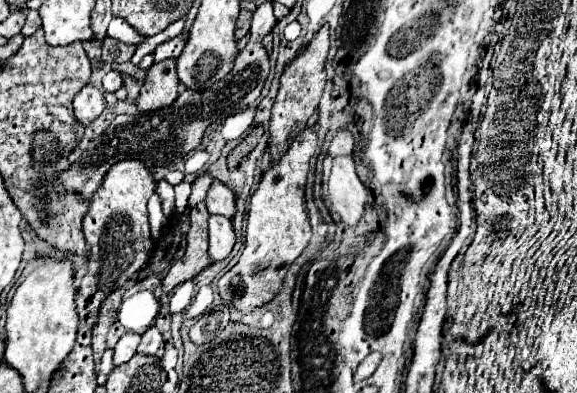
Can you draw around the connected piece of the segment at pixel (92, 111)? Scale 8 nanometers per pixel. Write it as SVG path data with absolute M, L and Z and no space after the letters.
M84 86L76 98L74 98L74 112L76 112L76 120L86 128L90 126L106 108L106 100L104 94L94 88L94 86Z

